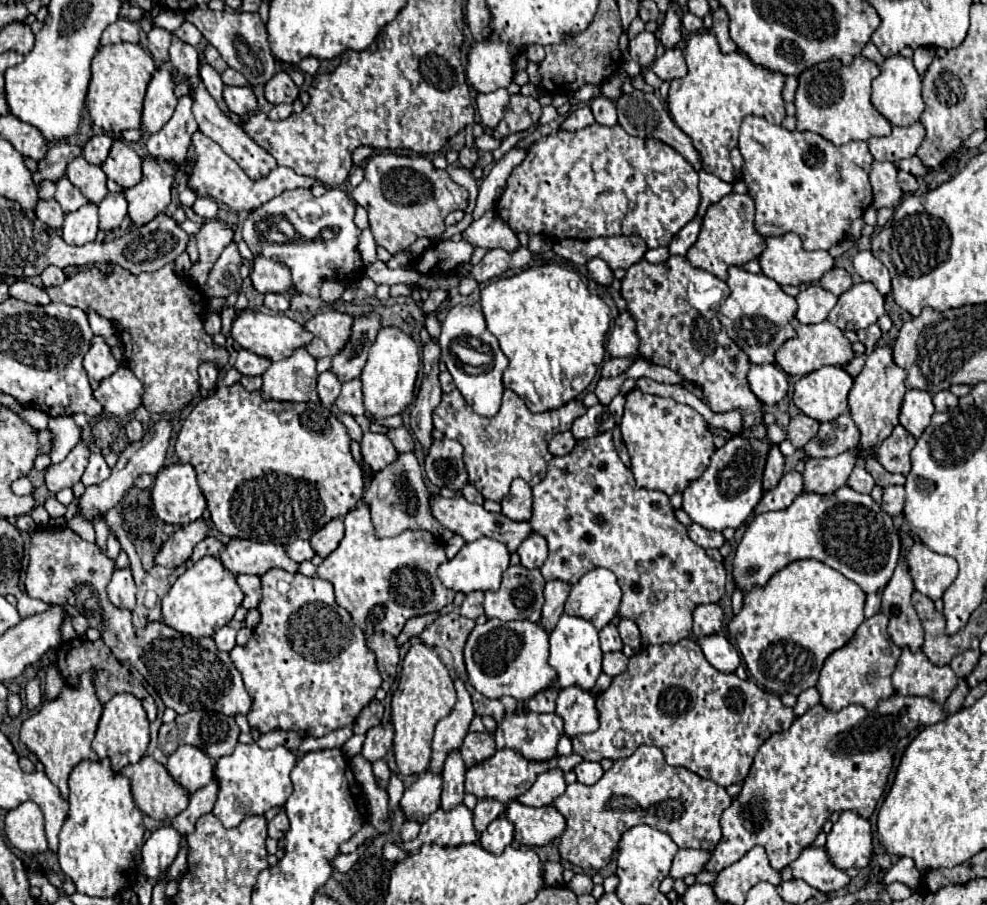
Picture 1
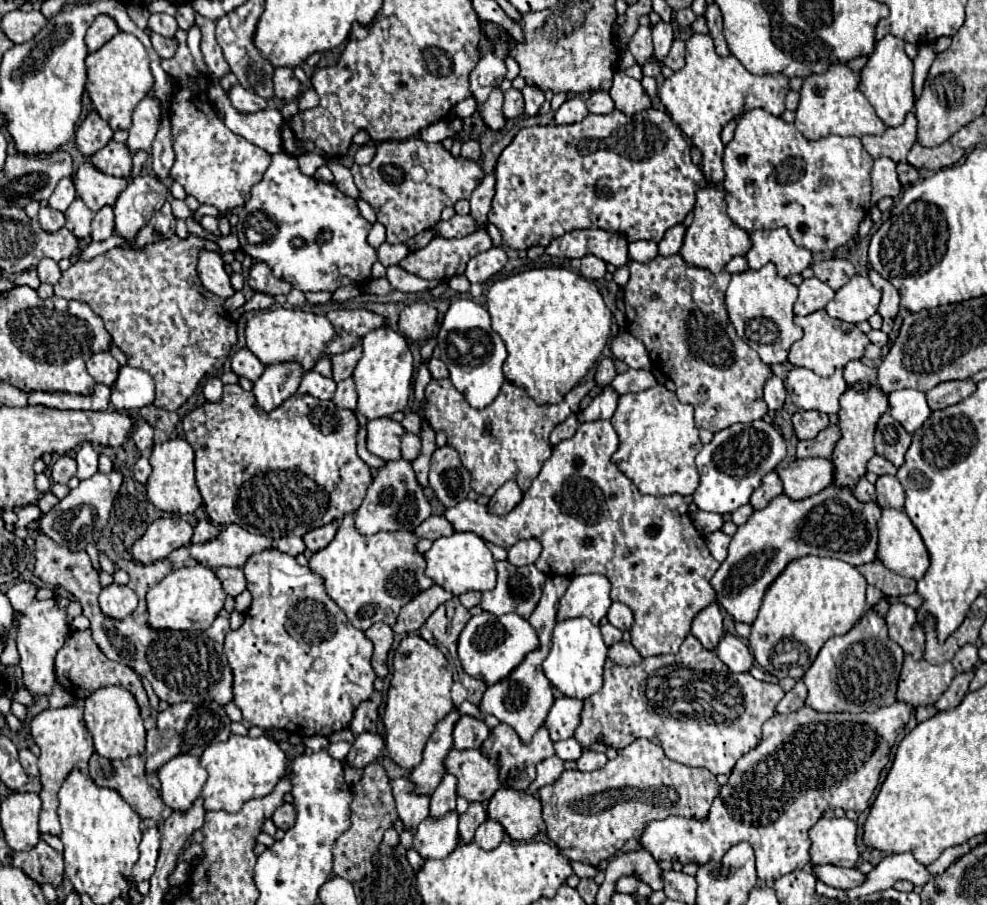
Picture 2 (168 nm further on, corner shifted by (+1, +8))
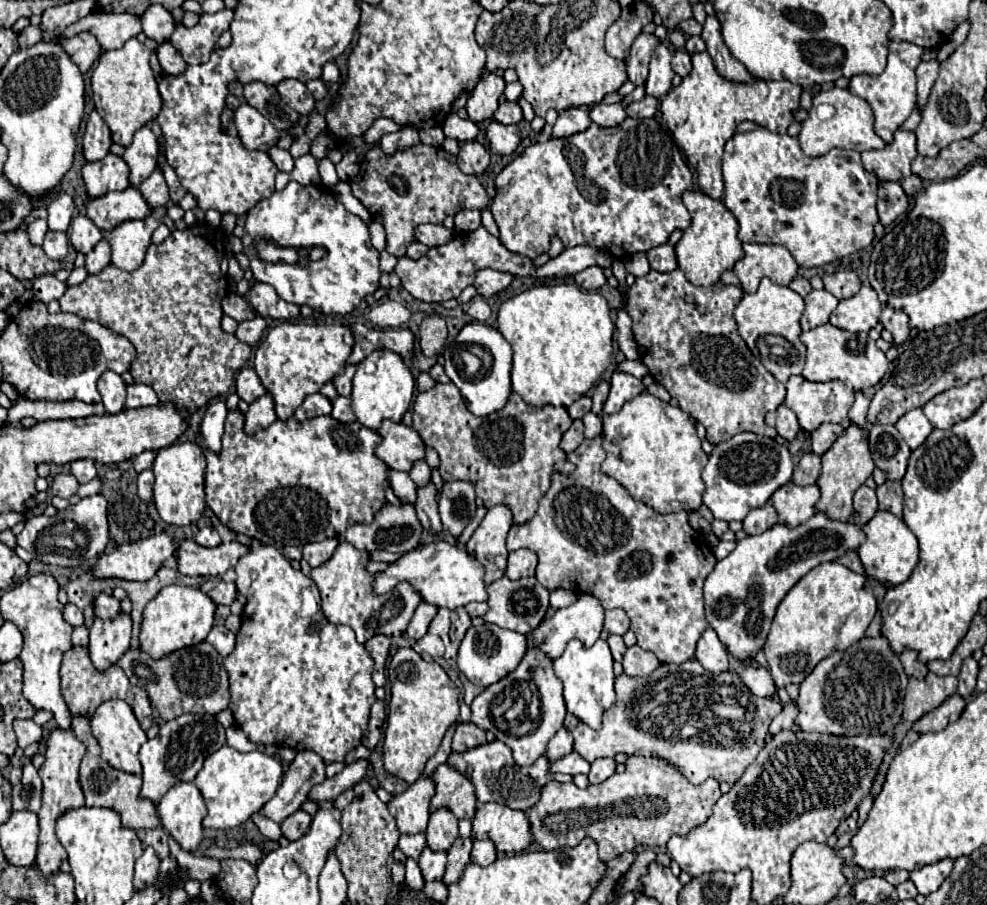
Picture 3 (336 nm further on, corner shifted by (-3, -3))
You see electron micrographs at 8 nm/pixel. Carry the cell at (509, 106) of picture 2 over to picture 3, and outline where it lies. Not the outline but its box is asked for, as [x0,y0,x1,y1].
[494,101,522,125]

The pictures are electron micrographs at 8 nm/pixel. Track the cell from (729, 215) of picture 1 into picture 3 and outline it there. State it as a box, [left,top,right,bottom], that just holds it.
[676,191,744,285]

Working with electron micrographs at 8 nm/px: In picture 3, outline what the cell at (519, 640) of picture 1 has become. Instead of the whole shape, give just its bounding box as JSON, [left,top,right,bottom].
[458,623,528,689]

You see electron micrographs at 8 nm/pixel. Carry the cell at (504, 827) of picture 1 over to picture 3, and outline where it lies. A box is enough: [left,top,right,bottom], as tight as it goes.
[472,841,496,865]

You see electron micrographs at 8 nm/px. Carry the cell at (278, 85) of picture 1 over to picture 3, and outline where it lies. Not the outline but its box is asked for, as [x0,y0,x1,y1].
[276,79,316,115]

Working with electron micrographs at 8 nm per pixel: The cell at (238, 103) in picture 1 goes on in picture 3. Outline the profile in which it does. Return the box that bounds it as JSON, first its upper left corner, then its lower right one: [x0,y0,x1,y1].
[234,103,280,151]

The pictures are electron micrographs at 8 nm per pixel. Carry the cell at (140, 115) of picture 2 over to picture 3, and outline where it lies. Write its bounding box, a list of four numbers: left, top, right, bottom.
[122,125,158,187]

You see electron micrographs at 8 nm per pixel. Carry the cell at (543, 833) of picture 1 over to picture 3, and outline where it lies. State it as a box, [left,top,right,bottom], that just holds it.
[472,803,532,853]

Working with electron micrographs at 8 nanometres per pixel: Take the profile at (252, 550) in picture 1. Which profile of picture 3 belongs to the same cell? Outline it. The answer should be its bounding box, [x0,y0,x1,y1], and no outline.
[178,539,250,577]

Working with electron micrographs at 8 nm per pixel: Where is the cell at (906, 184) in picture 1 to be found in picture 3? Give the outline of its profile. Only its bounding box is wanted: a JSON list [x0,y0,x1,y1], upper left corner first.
[900,175,922,197]

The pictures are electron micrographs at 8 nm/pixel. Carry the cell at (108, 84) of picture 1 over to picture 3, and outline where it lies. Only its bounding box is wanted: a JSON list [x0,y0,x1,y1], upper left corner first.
[91,37,162,147]

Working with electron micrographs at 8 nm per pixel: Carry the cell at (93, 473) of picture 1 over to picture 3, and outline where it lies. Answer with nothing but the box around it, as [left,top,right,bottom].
[70,459,96,483]

